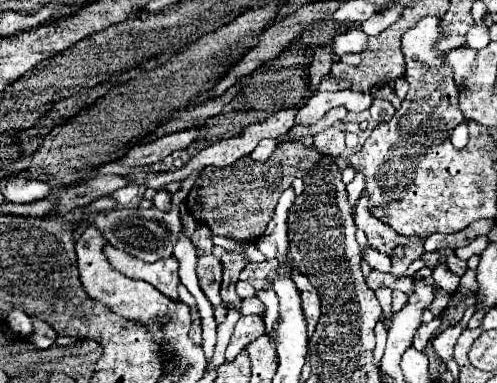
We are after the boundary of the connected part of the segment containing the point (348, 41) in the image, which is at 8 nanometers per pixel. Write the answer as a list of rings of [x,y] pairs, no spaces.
[[[351,27],[347,29],[345,33],[339,33],[337,37],[333,37],[333,43],[331,43],[331,49],[335,55],[345,55],[345,53],[363,53],[367,49],[367,35],[357,29],[357,27]]]

